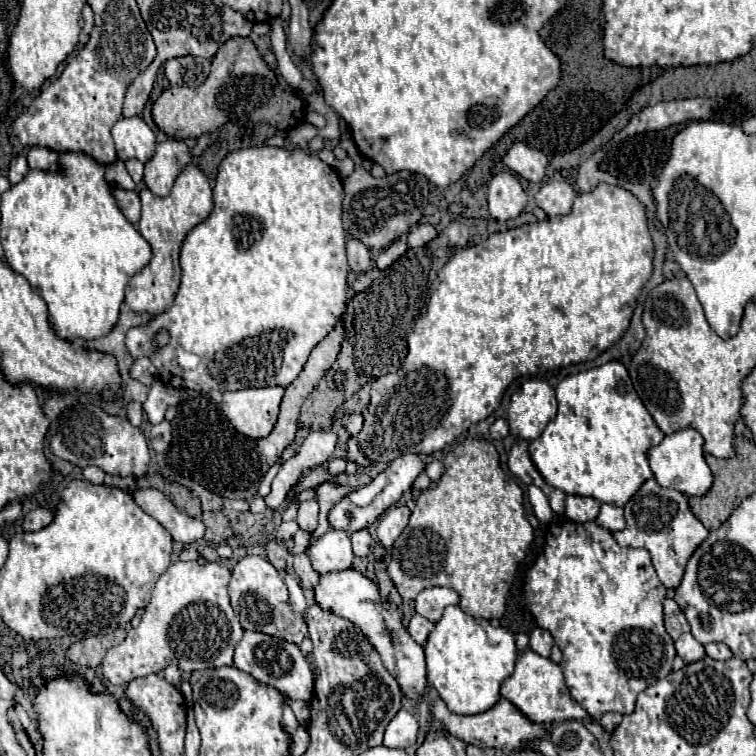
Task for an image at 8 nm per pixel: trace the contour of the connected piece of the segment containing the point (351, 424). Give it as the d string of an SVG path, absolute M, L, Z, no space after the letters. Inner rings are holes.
M359 413L345 417L345 429L347 429L351 435L357 435L357 433L363 429L363 417L361 417Z

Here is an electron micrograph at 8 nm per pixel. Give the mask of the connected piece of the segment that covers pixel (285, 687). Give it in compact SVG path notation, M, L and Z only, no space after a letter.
M245 631L243 639L235 647L235 667L279 689L291 701L301 701L301 699L307 701L313 695L313 677L309 671L309 663L295 643L281 641L281 639L275 639L271 635L263 635L257 631Z

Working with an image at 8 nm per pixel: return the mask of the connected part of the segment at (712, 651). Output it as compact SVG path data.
M709 643L705 645L705 651L711 659L731 659L733 657L731 649L725 643Z

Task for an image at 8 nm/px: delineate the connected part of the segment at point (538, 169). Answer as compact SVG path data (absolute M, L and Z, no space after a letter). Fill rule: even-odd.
M515 143L515 145L507 151L503 163L505 163L511 171L515 171L517 175L525 177L527 181L537 183L537 181L543 181L549 159L547 159L545 153L541 153L541 151L537 151L537 149L531 149L531 147L527 147L525 143Z

